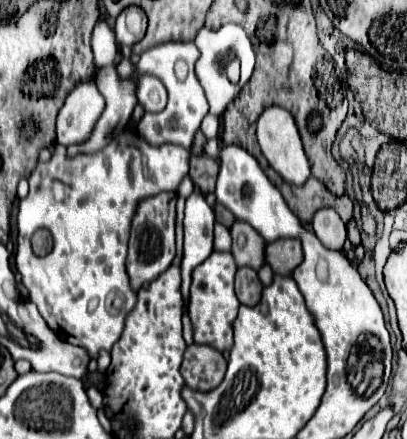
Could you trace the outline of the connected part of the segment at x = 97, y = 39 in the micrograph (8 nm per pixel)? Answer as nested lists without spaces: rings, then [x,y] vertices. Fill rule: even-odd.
[[[102,21],[94,27],[91,45],[96,69],[101,68],[103,64],[114,63],[114,55],[116,55],[116,51],[119,51],[119,48],[116,45],[116,39],[114,39],[114,31],[108,27],[106,21]]]

